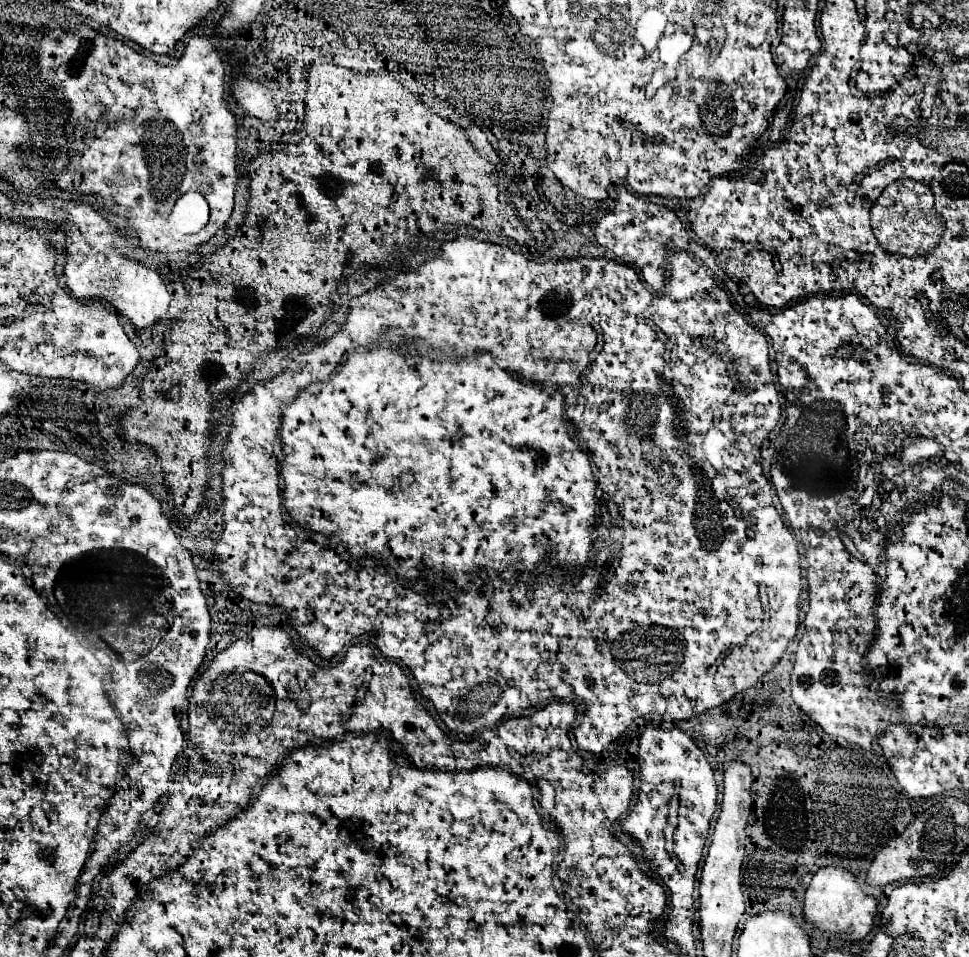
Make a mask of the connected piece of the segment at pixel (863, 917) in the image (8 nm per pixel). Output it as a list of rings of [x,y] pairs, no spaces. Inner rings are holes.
[[[830,863],[816,871],[810,887],[806,889],[804,917],[812,921],[818,929],[828,933],[830,937],[836,935],[842,941],[862,941],[874,925],[876,907],[878,901],[862,891],[856,877],[846,867],[838,863]]]

